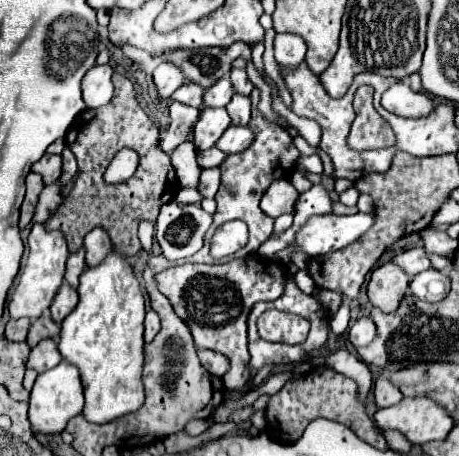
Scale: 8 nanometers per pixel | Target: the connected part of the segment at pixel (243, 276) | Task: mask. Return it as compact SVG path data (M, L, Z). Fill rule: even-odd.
M259 255L235 259L227 265L183 263L155 275L157 289L171 301L175 313L191 327L197 349L213 349L229 357L231 369L223 383L227 389L241 389L251 381L247 365L247 315L257 301L275 301L283 293L285 267Z

